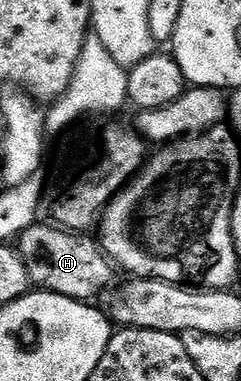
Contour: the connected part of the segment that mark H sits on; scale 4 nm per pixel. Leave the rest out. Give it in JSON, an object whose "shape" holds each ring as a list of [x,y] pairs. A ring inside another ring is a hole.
{"shape":[[[37,224],[26,228],[20,233],[18,239],[18,249],[28,269],[31,285],[40,290],[48,290],[51,294],[61,294],[67,298],[74,298],[77,302],[91,303],[93,300],[96,300],[92,298],[98,297],[112,282],[114,266],[108,255],[100,249],[95,237],[84,238],[88,236],[81,236],[76,232],[62,230],[55,224],[47,225]]]}

